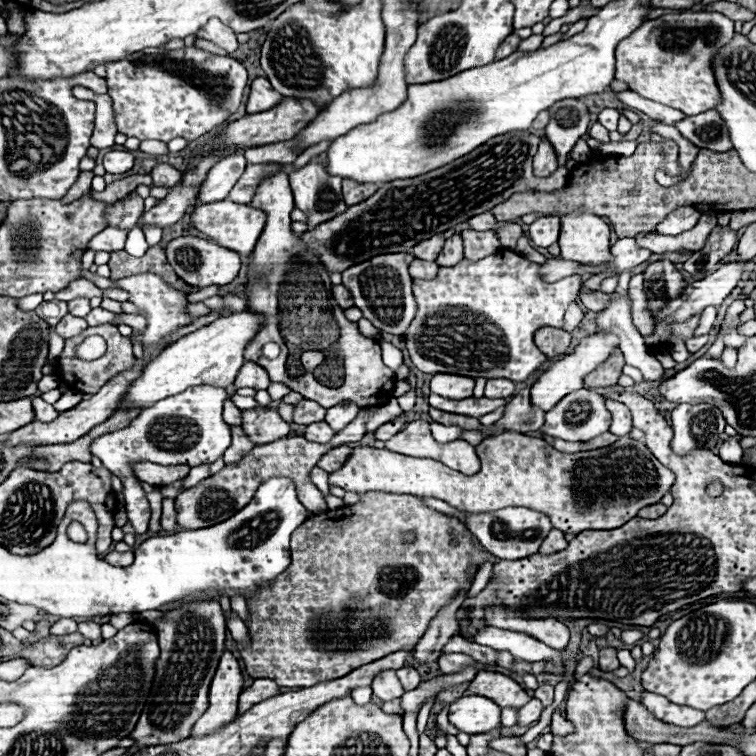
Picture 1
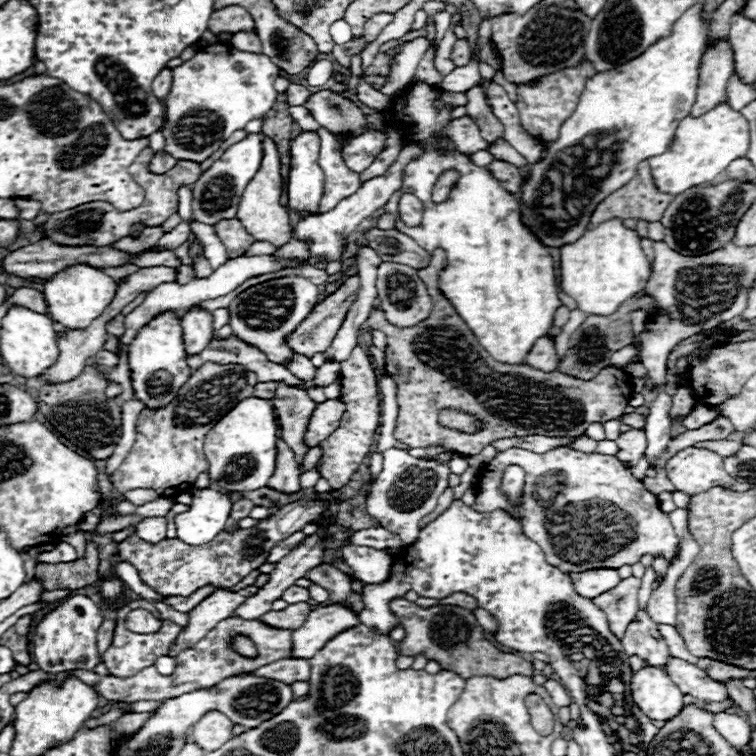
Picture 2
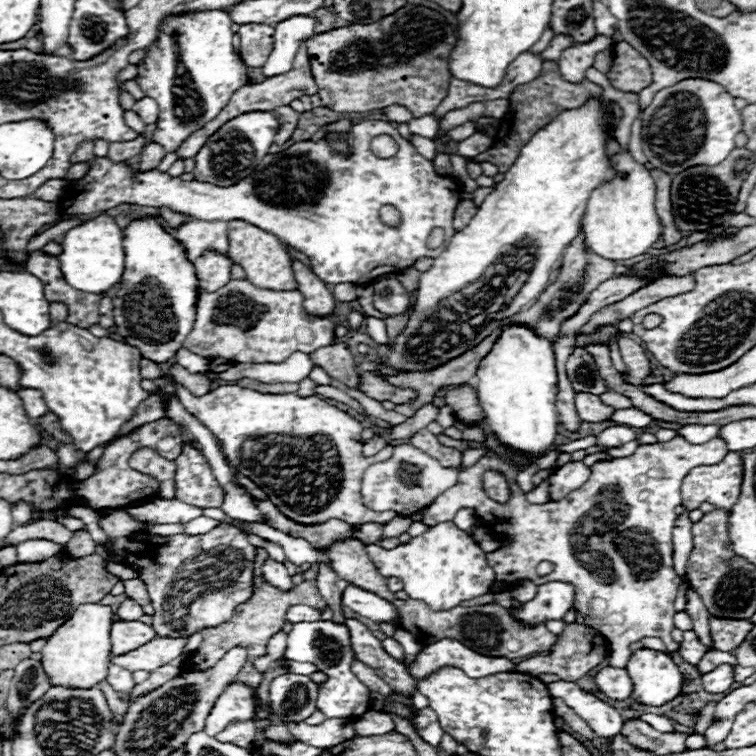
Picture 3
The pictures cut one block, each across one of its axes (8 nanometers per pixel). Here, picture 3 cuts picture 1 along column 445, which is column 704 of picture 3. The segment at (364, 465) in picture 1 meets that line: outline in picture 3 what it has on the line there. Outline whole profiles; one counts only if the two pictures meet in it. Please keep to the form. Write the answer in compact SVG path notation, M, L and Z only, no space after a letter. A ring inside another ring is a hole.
M732 452L720 464L698 466L682 480L682 504L686 510L698 508L702 502L730 510L740 496L742 474L742 454Z

